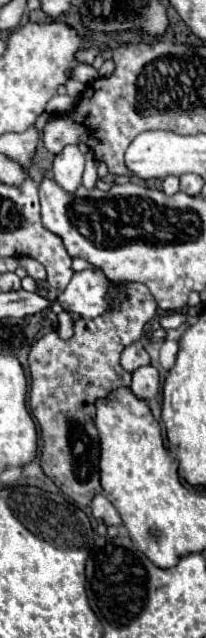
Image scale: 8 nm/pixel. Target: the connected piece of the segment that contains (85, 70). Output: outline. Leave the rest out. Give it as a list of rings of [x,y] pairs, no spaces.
[[[79,64],[79,66],[73,68],[71,76],[73,76],[75,80],[83,82],[83,84],[91,84],[95,78],[99,78],[99,72],[97,72],[93,66],[89,66],[89,64]]]

